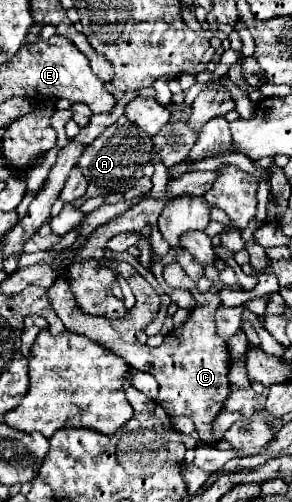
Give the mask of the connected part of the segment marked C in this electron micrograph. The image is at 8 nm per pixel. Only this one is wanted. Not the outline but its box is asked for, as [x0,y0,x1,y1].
[46,276,230,442]

